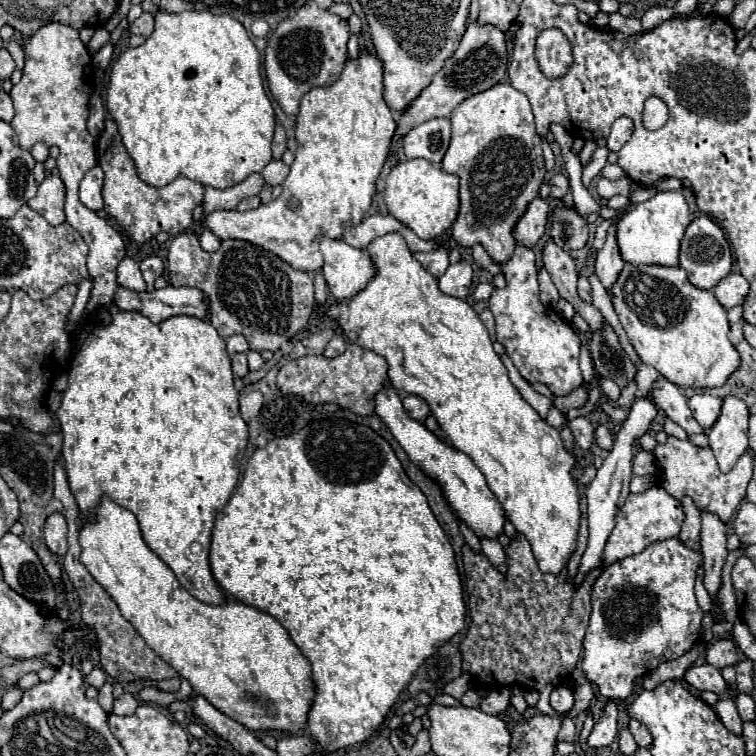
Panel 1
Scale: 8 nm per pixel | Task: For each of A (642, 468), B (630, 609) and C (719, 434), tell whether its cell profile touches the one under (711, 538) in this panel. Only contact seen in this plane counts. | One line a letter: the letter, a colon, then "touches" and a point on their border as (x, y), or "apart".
A: apart
B: touches (702, 556)
C: apart

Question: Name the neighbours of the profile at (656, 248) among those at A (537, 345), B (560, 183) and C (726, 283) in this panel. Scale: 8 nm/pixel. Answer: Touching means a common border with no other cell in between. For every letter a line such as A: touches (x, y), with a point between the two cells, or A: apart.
A: apart
B: apart
C: apart

